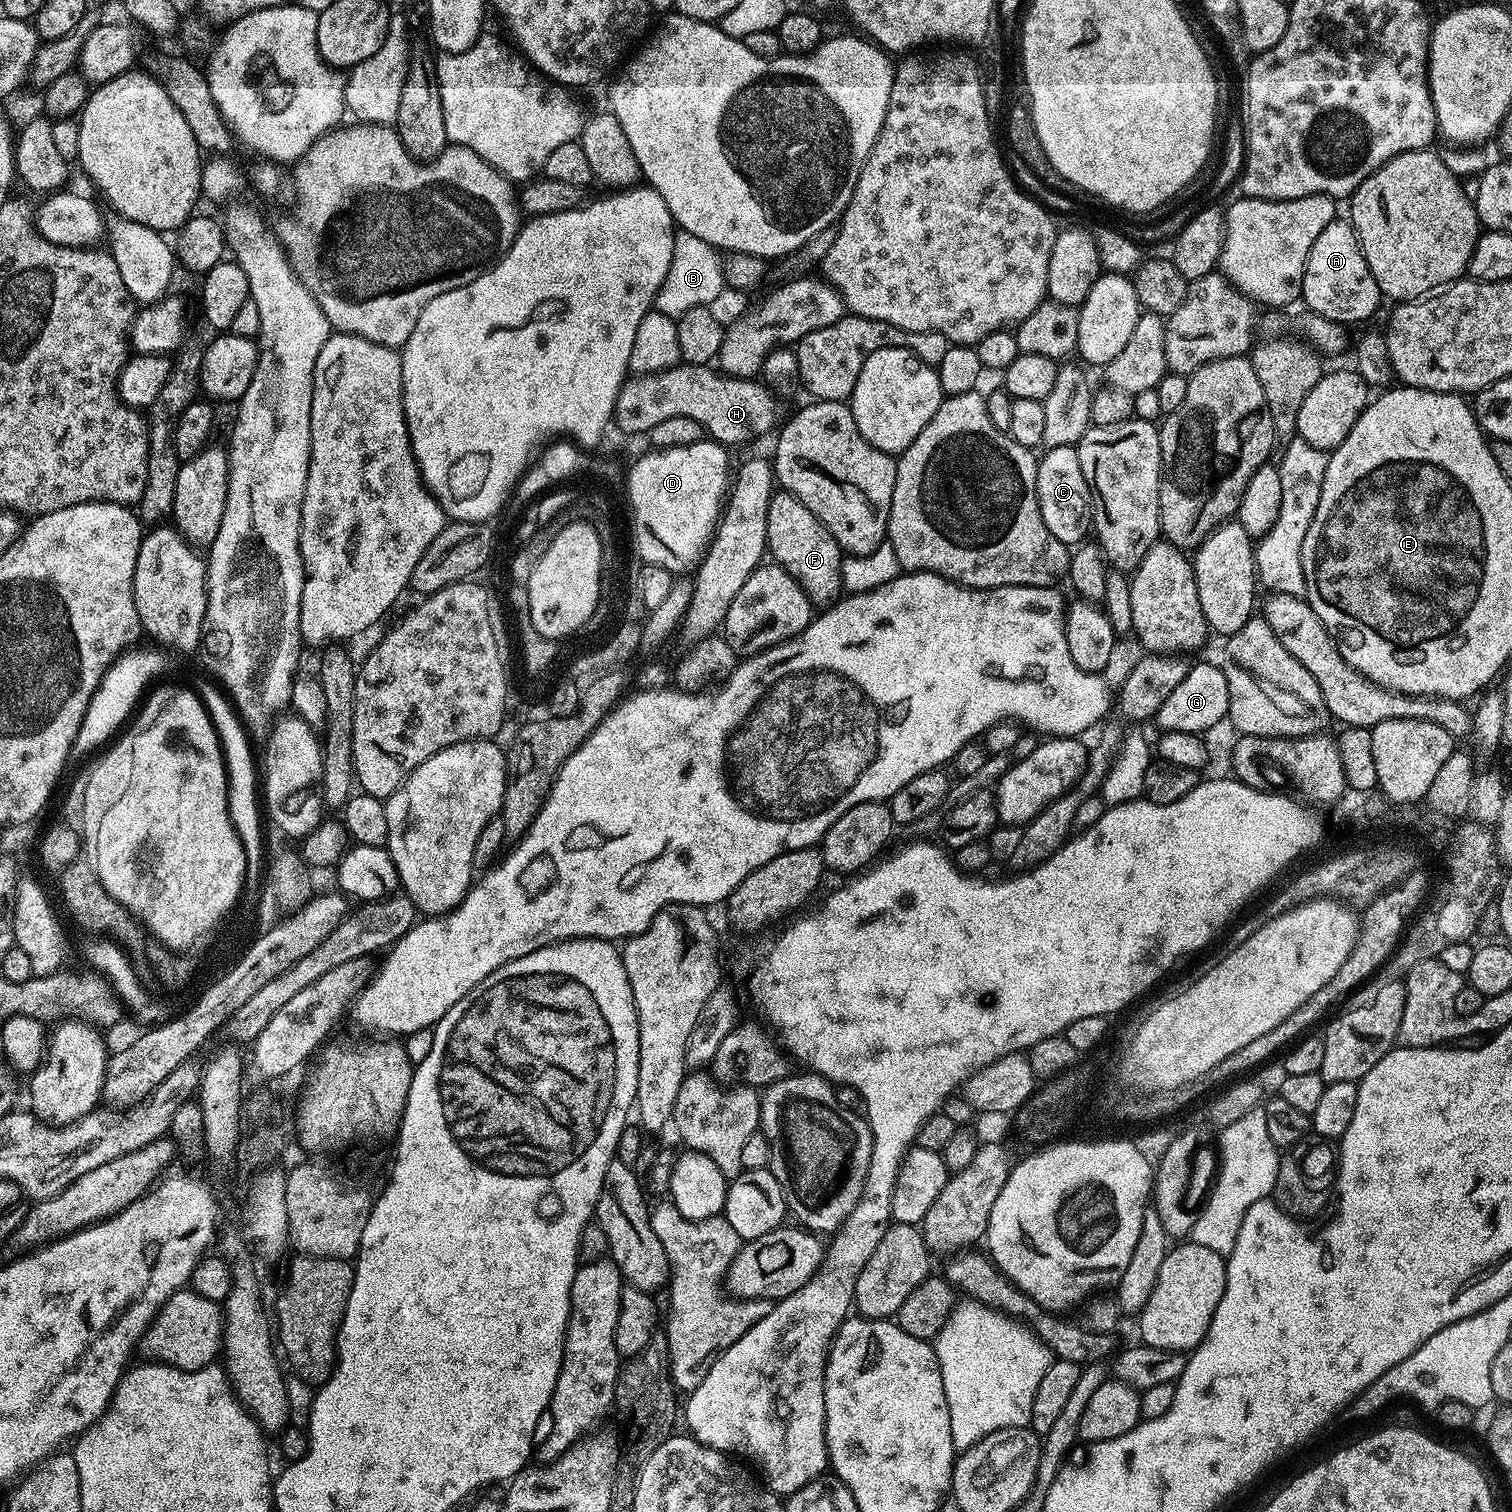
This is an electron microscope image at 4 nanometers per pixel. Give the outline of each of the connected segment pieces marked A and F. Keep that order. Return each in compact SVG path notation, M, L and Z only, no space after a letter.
M1337 218L1318 234L1314 246L1310 246L1310 258L1306 258L1306 274L1302 278L1300 291L1303 303L1308 303L1307 311L1328 320L1337 320L1345 326L1353 326L1359 320L1368 320L1376 312L1382 301L1378 282L1366 266L1362 246L1347 219Z
M783 490L773 491L766 518L766 534L766 548L771 559L800 583L813 605L831 605L841 595L842 550L830 530L826 530L826 526L822 526L822 522L818 522L818 518L814 518L814 514L810 514L810 510L806 510L806 506L794 498L794 494Z

